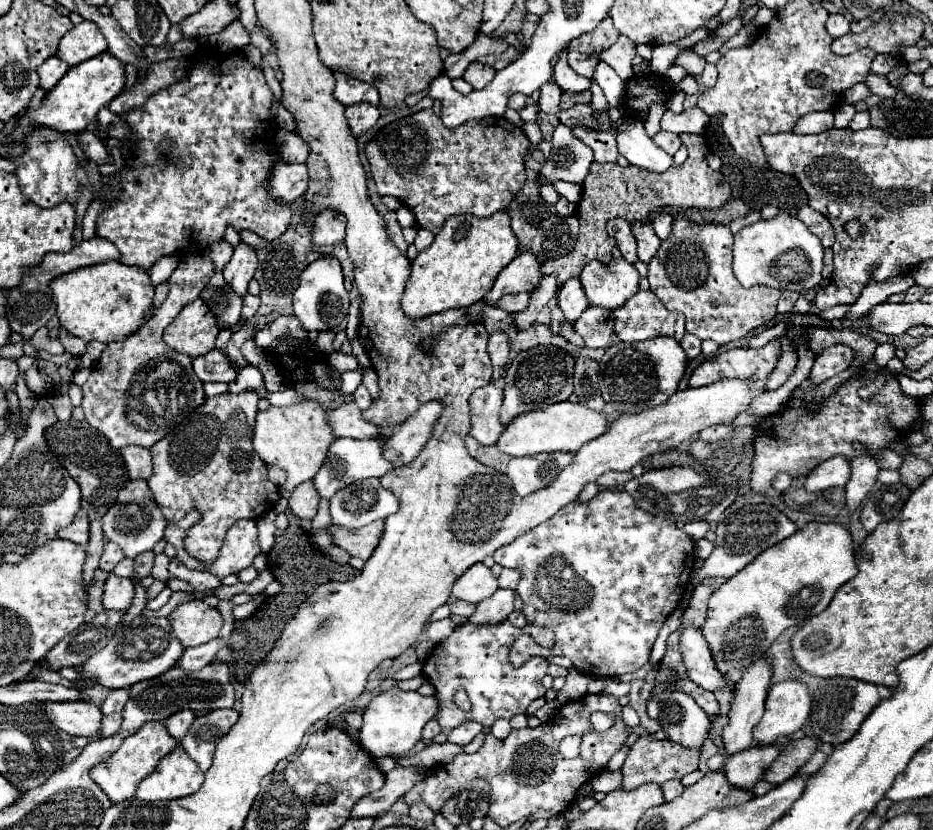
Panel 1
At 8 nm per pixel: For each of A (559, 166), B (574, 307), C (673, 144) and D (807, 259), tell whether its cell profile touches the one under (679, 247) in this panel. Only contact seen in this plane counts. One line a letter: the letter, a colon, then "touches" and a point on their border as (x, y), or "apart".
A: apart
B: apart
C: apart
D: touches (738, 279)

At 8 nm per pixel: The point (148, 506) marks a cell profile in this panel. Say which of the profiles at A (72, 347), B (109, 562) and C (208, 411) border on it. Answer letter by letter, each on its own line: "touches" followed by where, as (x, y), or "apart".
A: apart
B: touches (118, 546)
C: touches (155, 502)

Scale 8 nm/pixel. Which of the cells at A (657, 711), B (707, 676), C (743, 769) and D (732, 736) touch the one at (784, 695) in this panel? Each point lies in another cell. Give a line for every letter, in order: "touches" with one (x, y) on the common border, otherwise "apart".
A: apart
B: apart
C: touches (764, 744)
D: touches (762, 714)

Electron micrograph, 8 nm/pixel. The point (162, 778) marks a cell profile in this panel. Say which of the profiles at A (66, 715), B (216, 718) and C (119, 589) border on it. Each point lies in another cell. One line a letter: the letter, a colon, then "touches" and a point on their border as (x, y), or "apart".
A: apart
B: touches (190, 757)
C: apart

